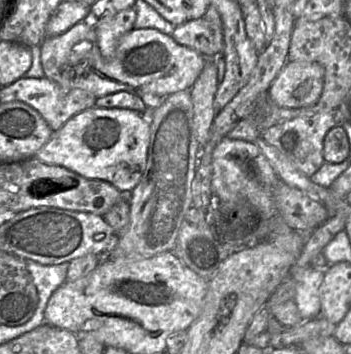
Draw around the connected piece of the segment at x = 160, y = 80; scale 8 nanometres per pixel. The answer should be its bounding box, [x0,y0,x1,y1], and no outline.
[40,20,206,98]

